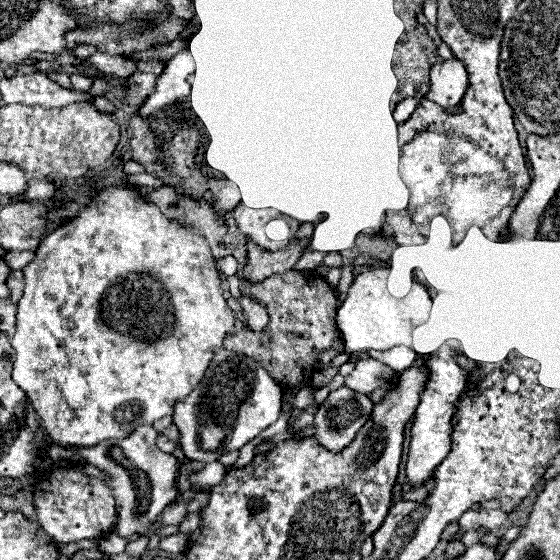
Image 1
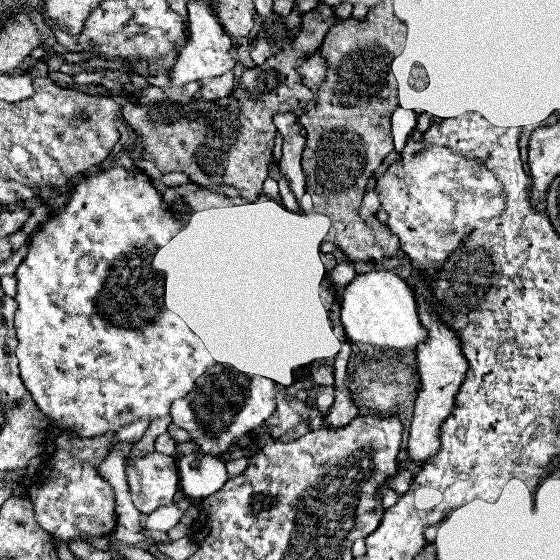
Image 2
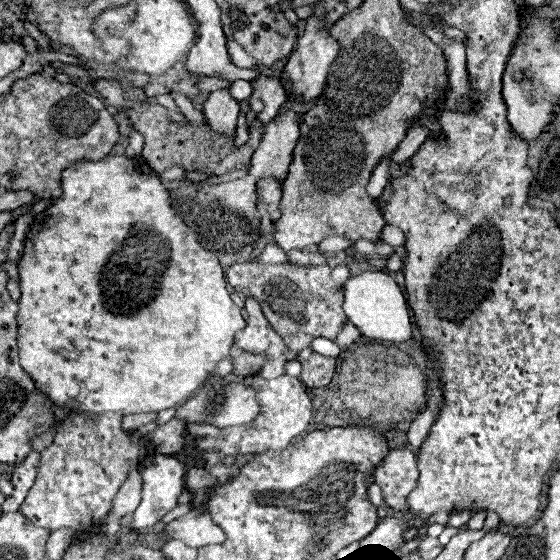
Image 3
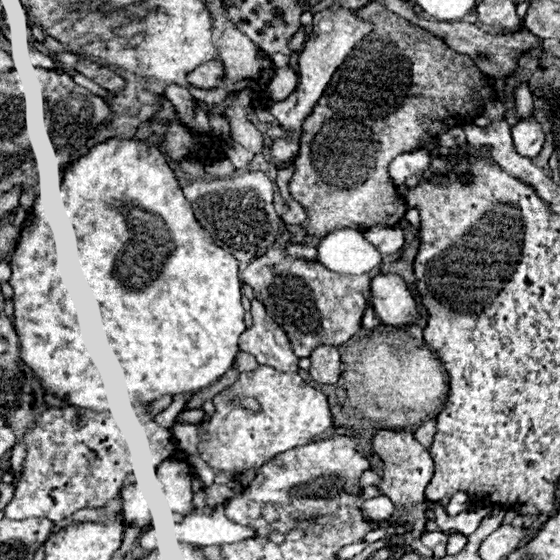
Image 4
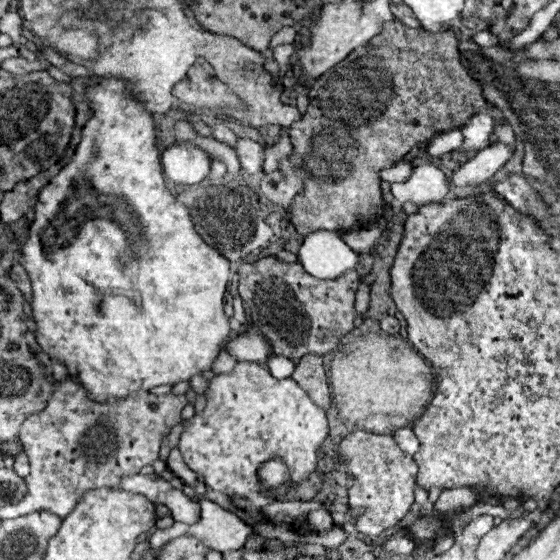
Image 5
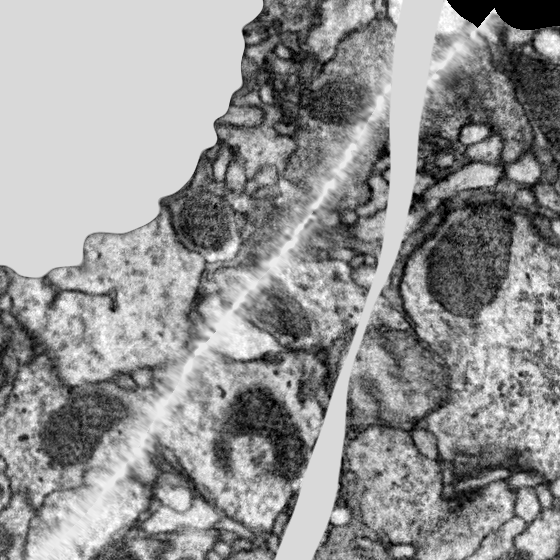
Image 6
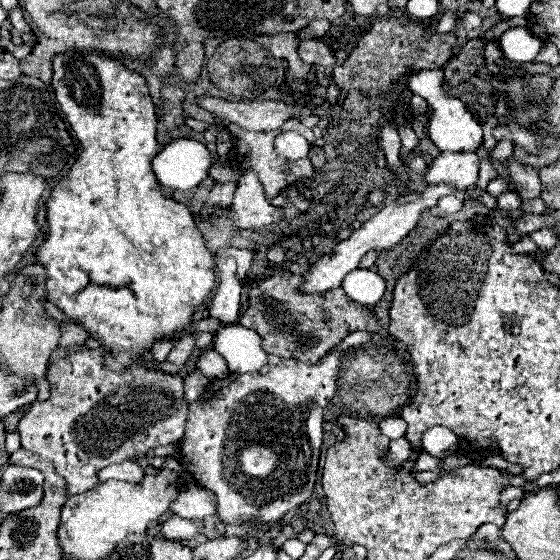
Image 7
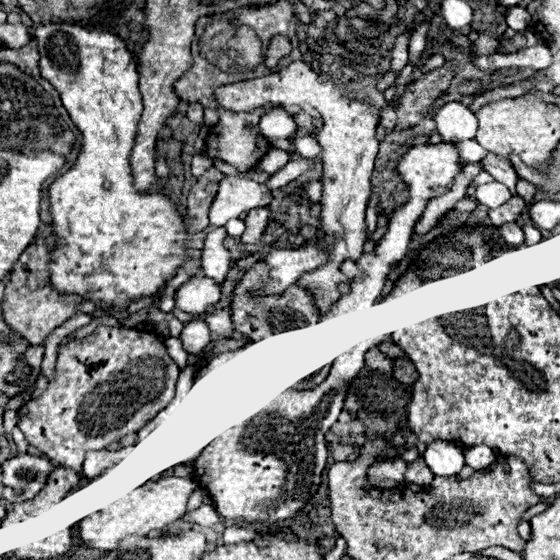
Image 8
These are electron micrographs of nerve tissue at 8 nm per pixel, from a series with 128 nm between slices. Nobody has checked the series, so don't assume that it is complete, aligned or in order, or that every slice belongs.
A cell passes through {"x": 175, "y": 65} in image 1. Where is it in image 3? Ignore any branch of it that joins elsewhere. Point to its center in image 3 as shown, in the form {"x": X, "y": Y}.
{"x": 209, "y": 57}

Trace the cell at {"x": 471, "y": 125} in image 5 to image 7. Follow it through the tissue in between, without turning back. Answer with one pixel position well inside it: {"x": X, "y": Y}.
{"x": 462, "y": 169}

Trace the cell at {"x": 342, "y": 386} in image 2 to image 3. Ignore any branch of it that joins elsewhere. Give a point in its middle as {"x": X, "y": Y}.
{"x": 349, "y": 336}

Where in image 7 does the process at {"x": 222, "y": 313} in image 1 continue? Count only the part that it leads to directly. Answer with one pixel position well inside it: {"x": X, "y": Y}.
{"x": 109, "y": 226}

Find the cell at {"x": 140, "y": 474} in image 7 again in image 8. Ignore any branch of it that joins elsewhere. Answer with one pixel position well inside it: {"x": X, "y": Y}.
{"x": 96, "y": 463}

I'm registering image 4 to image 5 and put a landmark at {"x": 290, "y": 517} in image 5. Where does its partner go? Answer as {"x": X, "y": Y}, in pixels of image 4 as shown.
{"x": 306, "y": 512}

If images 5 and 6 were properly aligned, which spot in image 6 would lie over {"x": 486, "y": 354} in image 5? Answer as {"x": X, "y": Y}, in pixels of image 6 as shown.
{"x": 513, "y": 352}

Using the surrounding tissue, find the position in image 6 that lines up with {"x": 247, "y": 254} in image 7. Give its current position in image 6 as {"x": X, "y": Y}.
{"x": 227, "y": 258}

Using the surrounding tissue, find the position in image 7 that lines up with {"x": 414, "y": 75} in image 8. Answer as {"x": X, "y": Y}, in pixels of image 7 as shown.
{"x": 420, "y": 87}

